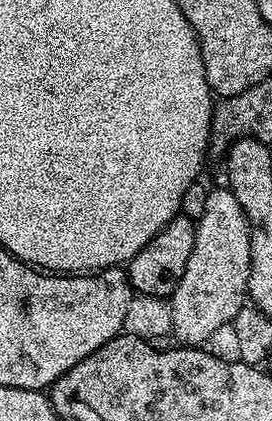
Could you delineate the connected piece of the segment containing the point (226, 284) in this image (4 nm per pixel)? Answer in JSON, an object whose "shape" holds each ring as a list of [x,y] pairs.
{"shape":[[[222,188],[222,190],[211,189],[208,193],[208,201],[204,204],[204,216],[200,216],[196,220],[194,228],[194,243],[192,244],[192,256],[188,256],[188,268],[178,277],[178,283],[174,289],[173,294],[170,295],[168,301],[171,312],[171,331],[173,337],[178,337],[183,347],[186,348],[202,348],[207,345],[206,341],[213,336],[217,330],[222,330],[233,323],[236,312],[240,312],[240,308],[247,305],[248,295],[246,289],[248,288],[248,276],[250,275],[250,225],[248,224],[244,212],[240,208],[240,204],[236,204],[236,196],[229,188]]]}

